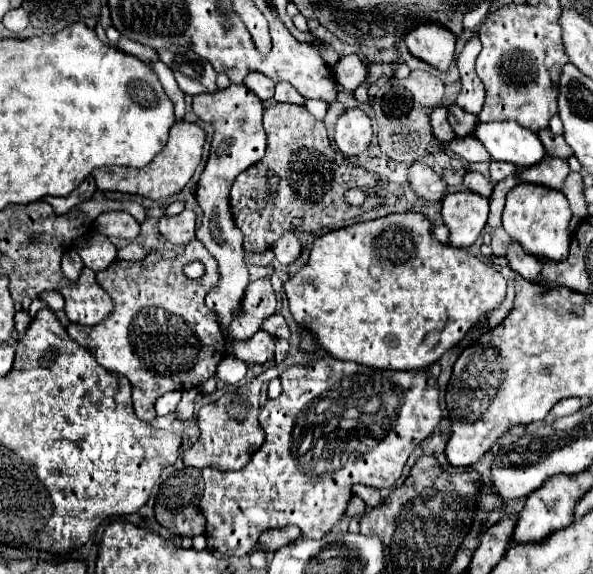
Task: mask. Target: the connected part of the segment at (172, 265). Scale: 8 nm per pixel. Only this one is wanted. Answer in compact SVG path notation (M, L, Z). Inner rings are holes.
M197 239L177 249L155 249L143 261L117 259L105 271L97 273L97 283L113 299L111 315L105 321L89 327L83 327L79 323L67 325L69 337L77 341L81 347L85 347L101 367L125 375L129 379L129 383L133 385L135 415L139 419L147 423L155 419L153 403L161 395L169 391L187 391L187 389L201 387L209 377L213 377L217 363L225 357L221 329L217 325L215 313L205 305L205 295L217 283L217 279L219 279L217 261ZM191 261L199 261L205 265L205 275L201 279L189 279L183 273L185 265Z

